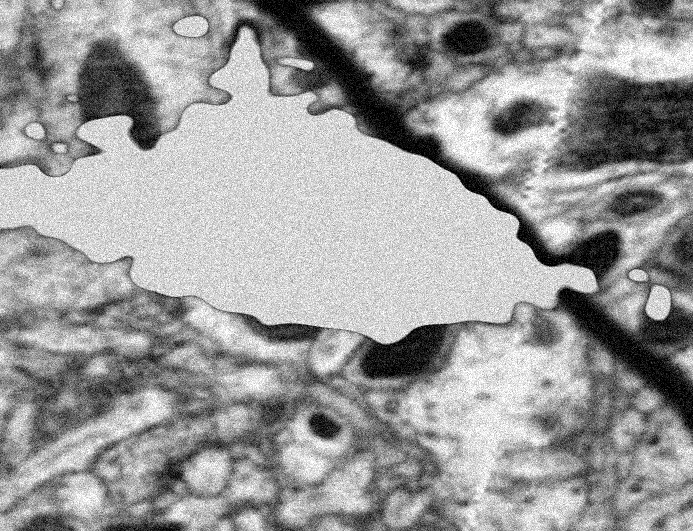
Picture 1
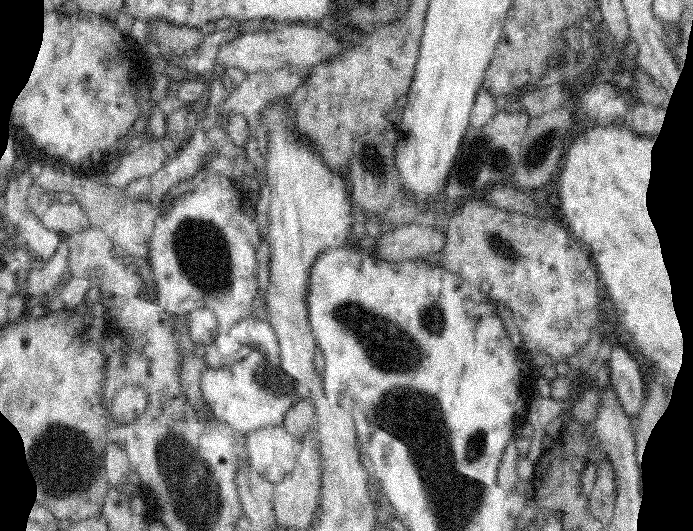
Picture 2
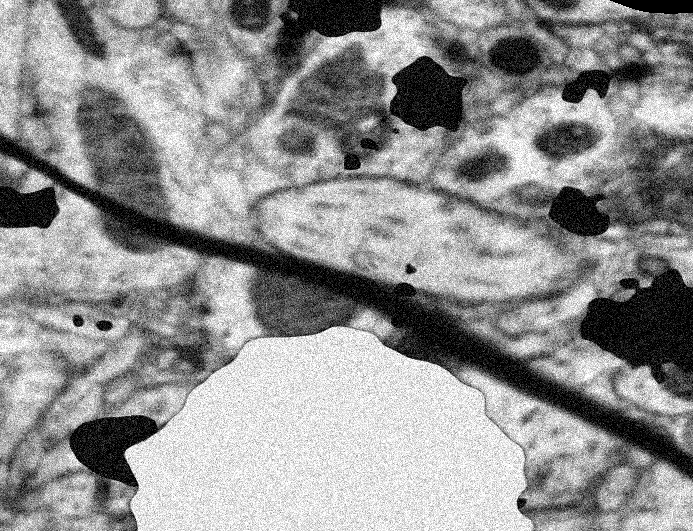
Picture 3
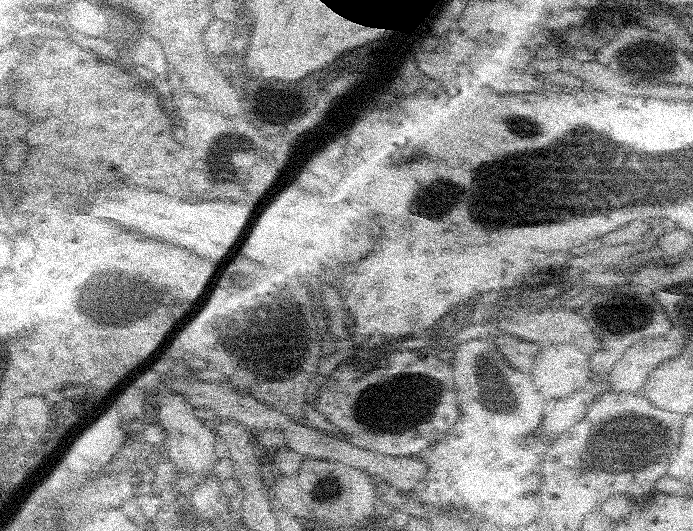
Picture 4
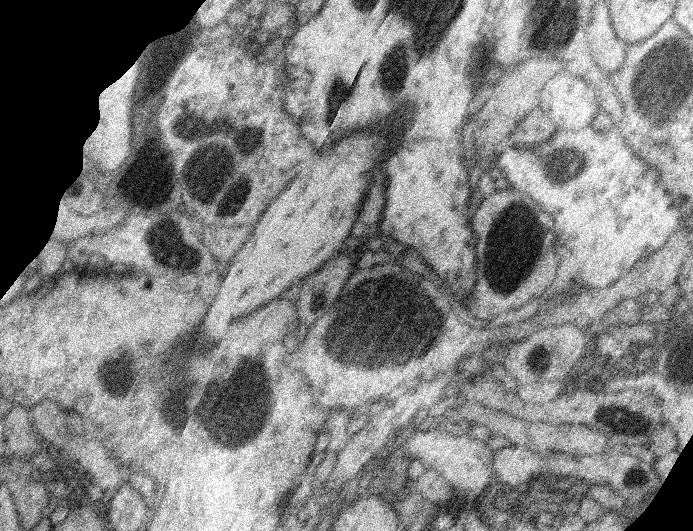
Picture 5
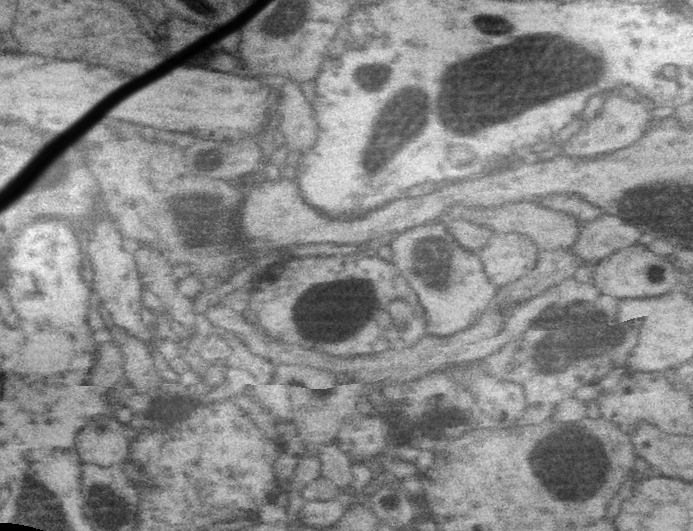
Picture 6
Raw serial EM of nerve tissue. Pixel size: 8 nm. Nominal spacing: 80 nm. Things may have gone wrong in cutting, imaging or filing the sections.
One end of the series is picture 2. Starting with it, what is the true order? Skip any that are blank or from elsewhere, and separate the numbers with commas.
2, 6, 4, 5, 1, 3

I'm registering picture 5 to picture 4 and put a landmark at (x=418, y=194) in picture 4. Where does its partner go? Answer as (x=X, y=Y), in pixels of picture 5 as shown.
(x=382, y=95)

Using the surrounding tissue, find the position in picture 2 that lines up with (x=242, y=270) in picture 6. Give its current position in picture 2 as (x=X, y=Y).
(x=253, y=175)

